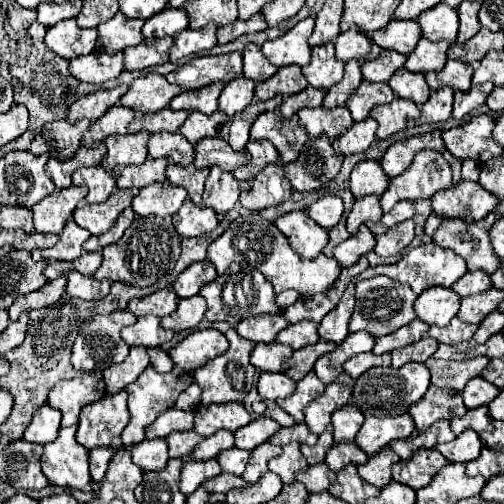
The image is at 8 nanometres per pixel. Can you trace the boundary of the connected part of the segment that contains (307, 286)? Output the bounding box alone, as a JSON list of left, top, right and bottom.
[208,214,342,296]

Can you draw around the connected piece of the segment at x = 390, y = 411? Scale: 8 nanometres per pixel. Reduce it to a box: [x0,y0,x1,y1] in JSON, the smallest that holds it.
[352,362,430,418]

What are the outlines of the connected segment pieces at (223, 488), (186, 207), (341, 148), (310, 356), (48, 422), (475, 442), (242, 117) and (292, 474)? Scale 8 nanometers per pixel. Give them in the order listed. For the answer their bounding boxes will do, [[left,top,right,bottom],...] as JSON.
[[204,472,248,492],[172,200,218,238],[332,118,378,156],[282,340,336,382],[24,406,62,444],[436,430,482,462],[228,96,282,150],[268,442,308,484]]

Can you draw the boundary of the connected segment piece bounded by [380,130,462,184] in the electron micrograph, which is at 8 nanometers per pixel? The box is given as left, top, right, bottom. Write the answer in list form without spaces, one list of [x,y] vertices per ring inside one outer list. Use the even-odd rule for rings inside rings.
[[[434,130],[434,132],[430,132],[430,134],[422,134],[422,136],[412,136],[412,140],[394,142],[394,144],[386,150],[386,154],[382,156],[380,166],[384,168],[384,172],[386,172],[390,178],[400,176],[400,174],[412,164],[414,156],[416,156],[420,150],[426,150],[426,148],[438,150],[438,152],[450,162],[454,184],[458,184],[458,182],[460,182],[460,166],[462,166],[462,160],[452,158],[452,154],[446,150],[440,130]]]

